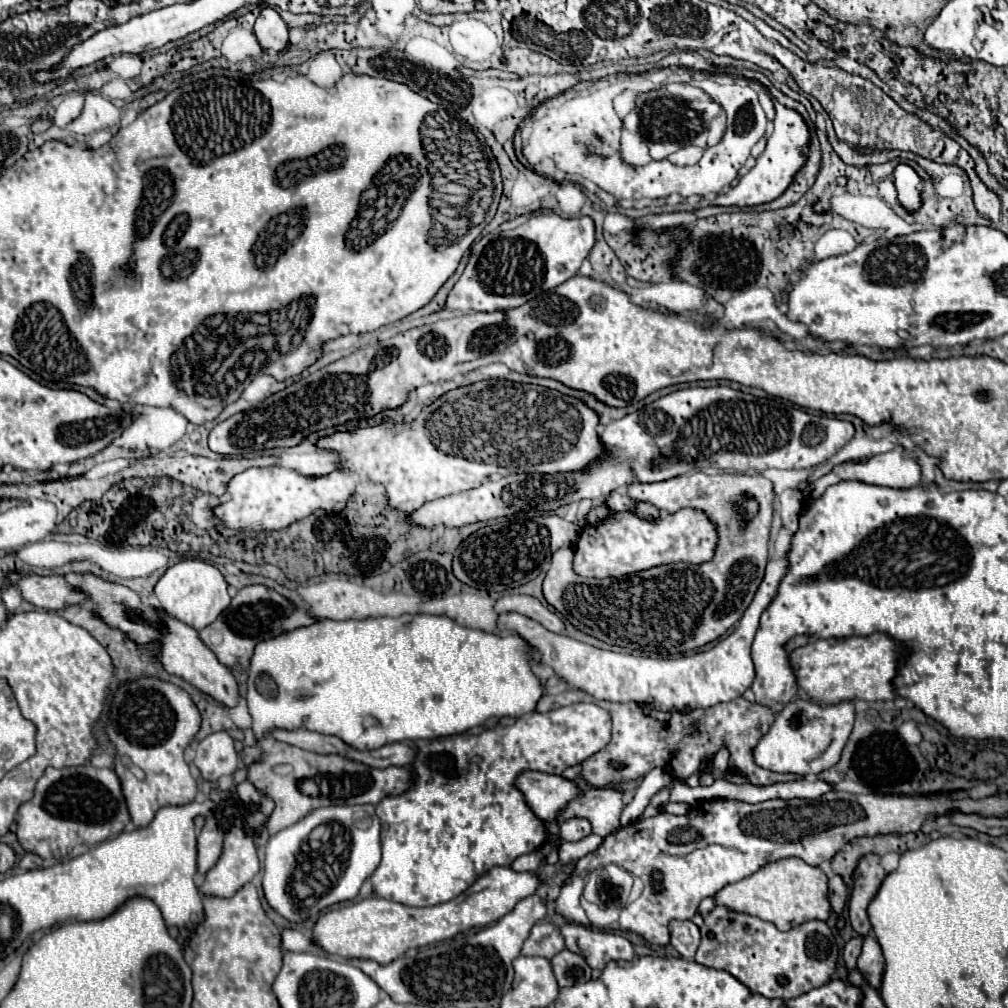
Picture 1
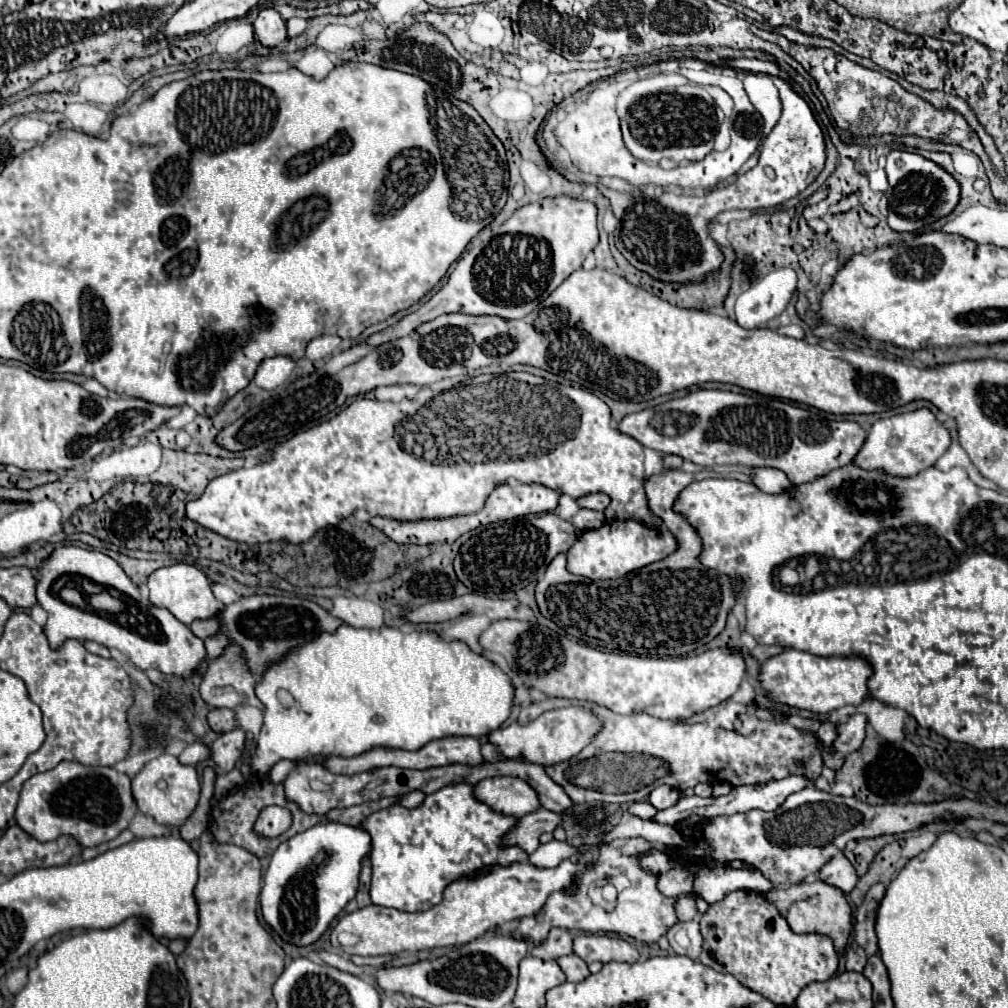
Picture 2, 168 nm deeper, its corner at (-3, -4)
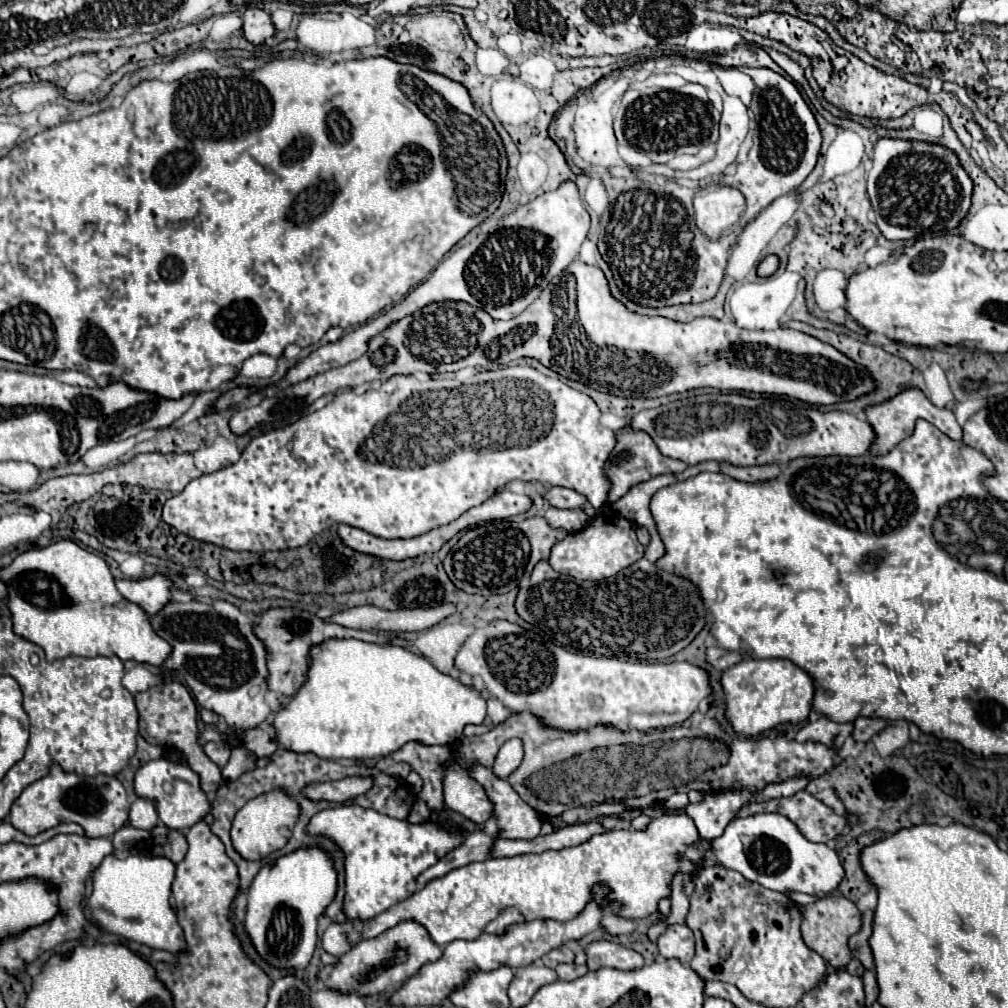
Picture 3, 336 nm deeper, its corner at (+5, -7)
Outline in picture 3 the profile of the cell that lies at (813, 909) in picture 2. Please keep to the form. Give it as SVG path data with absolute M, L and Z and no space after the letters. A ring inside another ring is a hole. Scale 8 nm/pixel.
M825 896L813 904L803 906L803 924L801 924L803 942L833 968L845 968L849 964L851 950L847 942L853 934L859 932L859 928L861 928L861 912L851 900L843 896Z

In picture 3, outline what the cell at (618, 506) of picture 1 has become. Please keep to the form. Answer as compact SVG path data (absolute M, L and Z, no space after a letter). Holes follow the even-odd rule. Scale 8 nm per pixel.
M545 486L543 498L555 508L583 508L587 504L585 496L581 496L575 490L561 488L561 486Z

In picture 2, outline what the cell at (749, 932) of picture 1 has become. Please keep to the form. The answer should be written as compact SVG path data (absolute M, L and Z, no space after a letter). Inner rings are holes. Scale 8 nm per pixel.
M757 891L729 893L723 901L709 905L699 925L703 935L699 961L719 973L731 973L739 983L777 1005L791 1005L809 983L827 981L837 971L839 955L833 941L819 933L793 933L777 909Z

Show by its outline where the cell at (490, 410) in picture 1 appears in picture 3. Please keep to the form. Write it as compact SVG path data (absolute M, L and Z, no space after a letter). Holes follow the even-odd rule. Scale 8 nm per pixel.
M513 366L513 368L495 370L495 372L479 372L465 382L446 378L444 375L435 377L422 372L409 374L409 376L395 374L389 380L385 380L379 390L367 390L363 394L341 390L321 410L315 410L289 426L275 428L267 434L253 438L249 442L249 448L241 452L241 458L235 464L221 468L219 472L199 476L191 480L183 488L183 492L179 492L177 496L171 496L163 504L163 522L167 522L171 528L175 528L181 534L187 534L195 540L209 542L209 544L215 544L227 550L267 552L267 550L285 550L285 548L305 546L311 540L311 536L323 532L331 524L349 524L349 526L361 528L373 536L387 538L387 540L415 538L433 528L453 522L457 516L461 516L469 508L485 502L489 496L499 492L511 480L523 480L523 482L539 480L541 484L549 484L549 486L565 486L565 488L577 490L579 494L583 494L593 508L601 508L609 492L609 480L605 480L605 472L601 472L601 468L605 468L605 460L609 458L609 452L613 450L615 434L613 430L605 428L599 418L601 418L601 412L587 394L567 386L559 378L541 374L539 370L531 366Z

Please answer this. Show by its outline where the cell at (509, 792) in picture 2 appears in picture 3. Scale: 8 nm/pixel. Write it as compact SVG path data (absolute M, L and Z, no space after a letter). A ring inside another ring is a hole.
M449 762L445 768L443 796L445 796L445 806L449 810L463 814L465 818L477 824L487 822L493 814L493 804L489 804L483 786L475 782L469 776L469 772L455 762Z

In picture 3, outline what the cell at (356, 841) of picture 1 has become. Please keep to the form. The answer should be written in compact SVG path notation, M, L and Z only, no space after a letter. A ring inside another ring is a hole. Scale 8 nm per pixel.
M301 848L287 856L281 856L275 864L263 866L249 886L247 896L247 914L245 914L245 932L251 938L257 954L273 968L279 970L303 970L317 944L317 918L325 906L333 900L337 892L337 876L331 864L331 858L319 848Z

